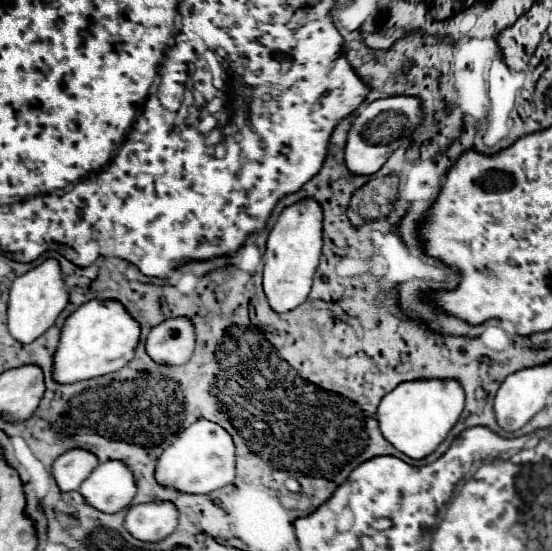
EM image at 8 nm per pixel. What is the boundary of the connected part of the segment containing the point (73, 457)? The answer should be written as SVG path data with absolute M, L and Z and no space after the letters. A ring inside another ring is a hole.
M70 448L56 458L52 474L62 492L78 490L80 484L92 474L98 466L98 456L86 448Z

